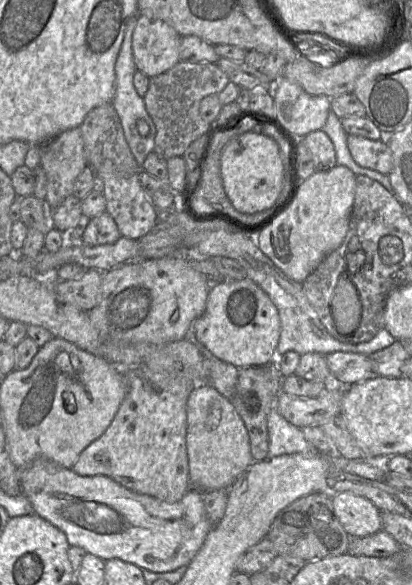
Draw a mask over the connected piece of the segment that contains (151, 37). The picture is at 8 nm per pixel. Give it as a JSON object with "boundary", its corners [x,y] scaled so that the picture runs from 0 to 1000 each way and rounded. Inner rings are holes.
{"boundary":[[[335,27],[320,60],[330,120],[367,133],[403,123],[434,104],[439,62],[393,34]]]}

